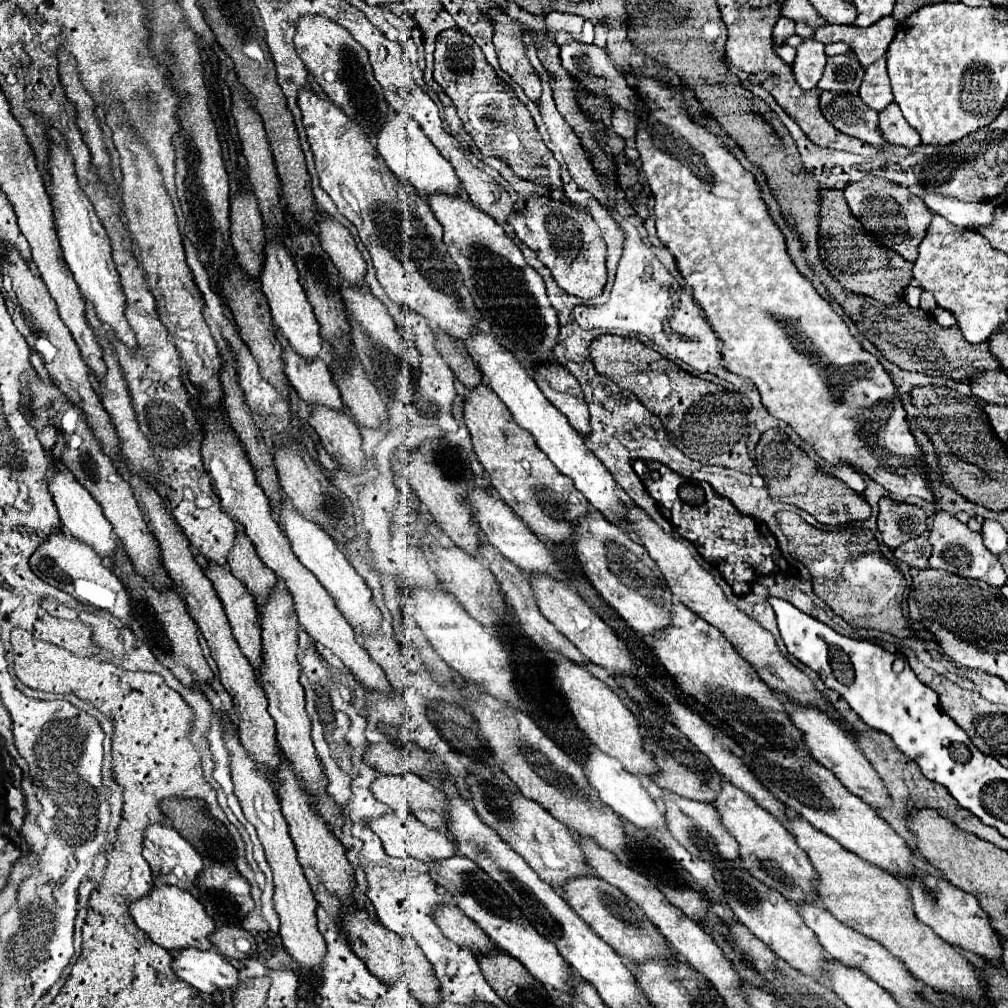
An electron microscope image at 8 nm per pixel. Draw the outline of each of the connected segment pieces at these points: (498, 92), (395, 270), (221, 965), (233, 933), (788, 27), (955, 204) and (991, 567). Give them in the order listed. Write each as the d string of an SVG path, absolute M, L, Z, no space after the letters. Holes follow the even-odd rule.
M457 28L443 30L437 36L435 48L435 82L453 100L463 128L469 132L475 146L483 156L495 156L507 162L519 178L541 182L549 188L561 188L559 164L555 162L551 150L543 144L537 126L527 110L527 106L515 96L513 90L503 90L501 80L495 70L485 60L481 48L473 42L469 34ZM537 168L545 168L547 176L537 176Z
M301 90L297 104L303 114L321 188L331 196L339 214L357 228L387 296L435 322L441 332L465 344L471 324L479 320L477 308L469 290L463 286L457 264L443 244L443 226L431 214L429 204L421 200L407 180L399 180L383 164L383 156L375 152L365 132L355 122L349 122L343 110L325 96Z
M181 950L173 960L173 970L181 980L205 994L235 990L239 984L239 970L217 950Z
M219 926L217 932L211 934L211 942L215 944L215 948L217 948L223 956L235 958L235 960L247 960L249 956L237 952L237 948L235 948L235 940L237 940L237 938L247 938L251 944L255 944L255 938L253 938L247 930L243 930L243 928L239 928L239 926Z
M781 16L773 28L773 44L783 46L791 34L795 34L795 22Z
M925 192L923 200L933 214L947 218L951 224L967 230L979 230L981 226L989 226L993 214L999 206L991 202L959 202L951 196L941 196L935 192Z
M935 512L933 528L929 530L929 544L933 546L933 554L929 558L931 568L947 570L951 574L959 574L965 578L979 578L985 580L989 586L1005 586L1005 572L991 552L987 552L987 546L981 540L981 534L969 530L967 524L959 522L955 516L947 512Z

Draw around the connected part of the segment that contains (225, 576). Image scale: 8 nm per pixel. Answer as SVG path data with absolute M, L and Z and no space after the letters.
M209 562L205 576L213 582L213 588L217 592L217 596L223 602L225 614L229 618L233 636L243 652L243 656L249 660L249 664L255 668L255 672L259 674L259 660L263 660L263 638L261 638L261 626L259 626L259 610L255 606L255 598L251 596L251 592L247 592L247 588L243 588L243 582L239 582L227 568L217 566L215 562Z

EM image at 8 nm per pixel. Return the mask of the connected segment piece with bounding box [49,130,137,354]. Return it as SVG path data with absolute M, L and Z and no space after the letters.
M49 130L49 136L51 136L51 160L49 160L51 204L55 212L55 226L57 226L65 262L69 264L83 298L93 304L95 316L113 330L117 340L125 344L131 354L135 354L137 340L135 340L135 332L131 332L131 324L127 324L127 316L125 316L127 298L123 296L121 278L111 258L111 244L109 244L107 232L103 224L99 222L89 198L77 184L77 176L73 170L73 158L67 152L65 140L61 138L57 130Z

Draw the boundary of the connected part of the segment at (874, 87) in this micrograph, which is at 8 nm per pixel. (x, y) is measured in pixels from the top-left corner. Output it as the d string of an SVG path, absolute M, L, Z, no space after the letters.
M879 58L877 62L873 62L873 72L865 72L865 77L859 89L861 100L881 112L885 106L889 106L893 102L893 92L889 86L889 76L887 76L887 68L885 68L885 58Z

